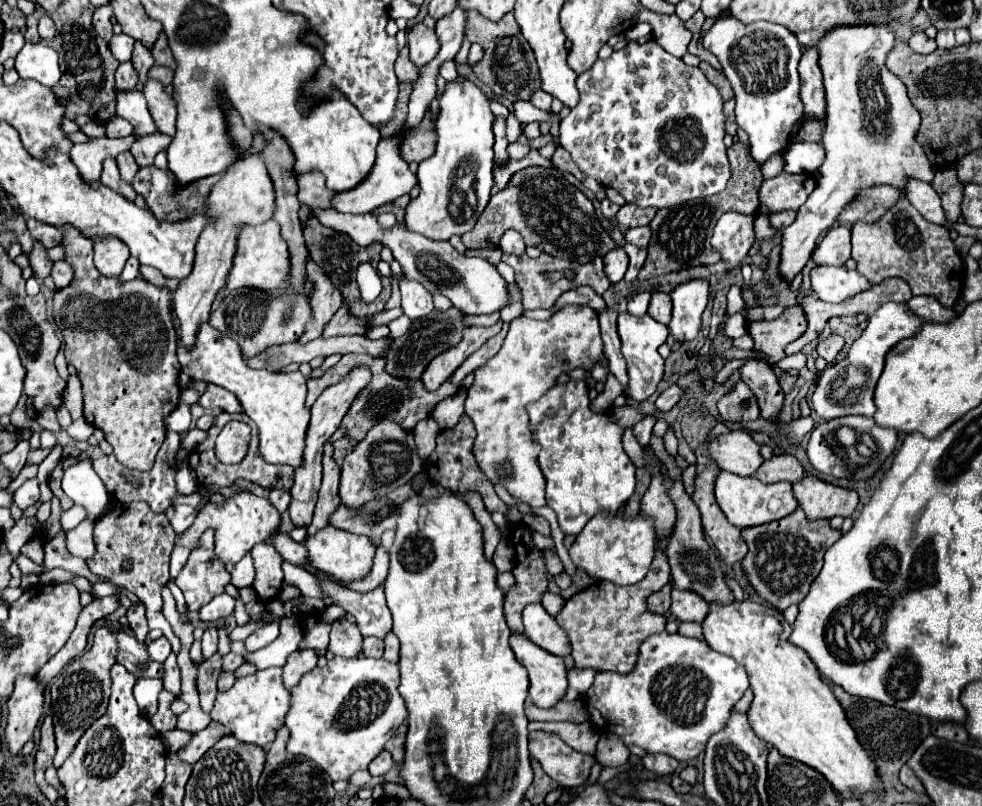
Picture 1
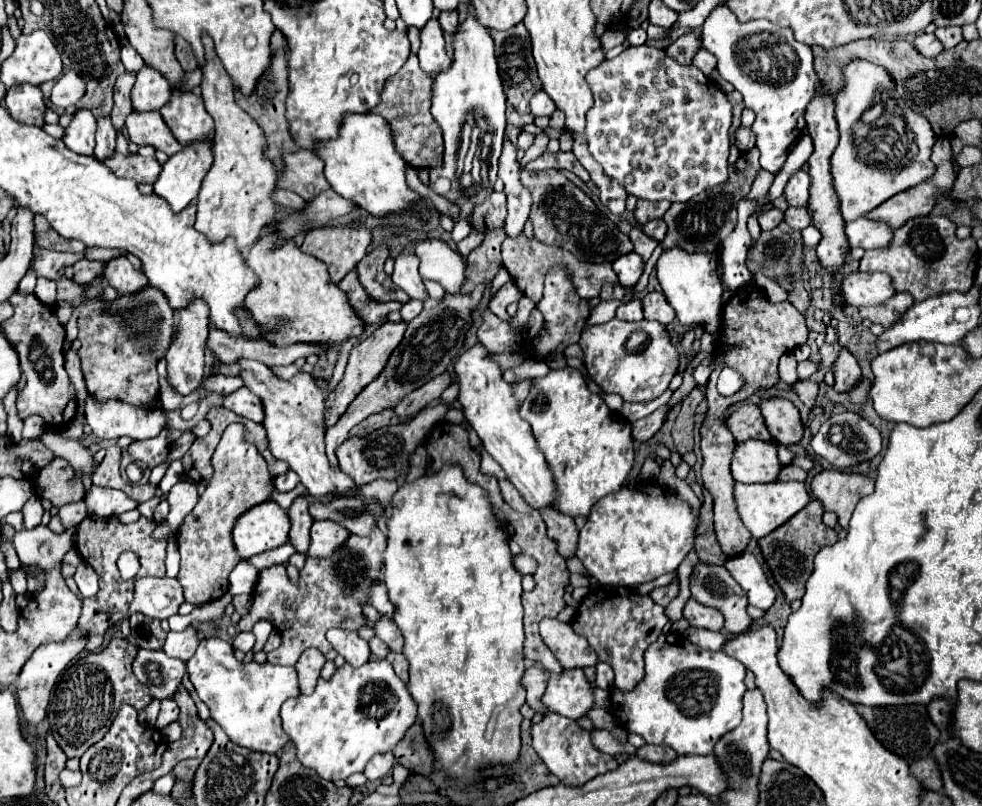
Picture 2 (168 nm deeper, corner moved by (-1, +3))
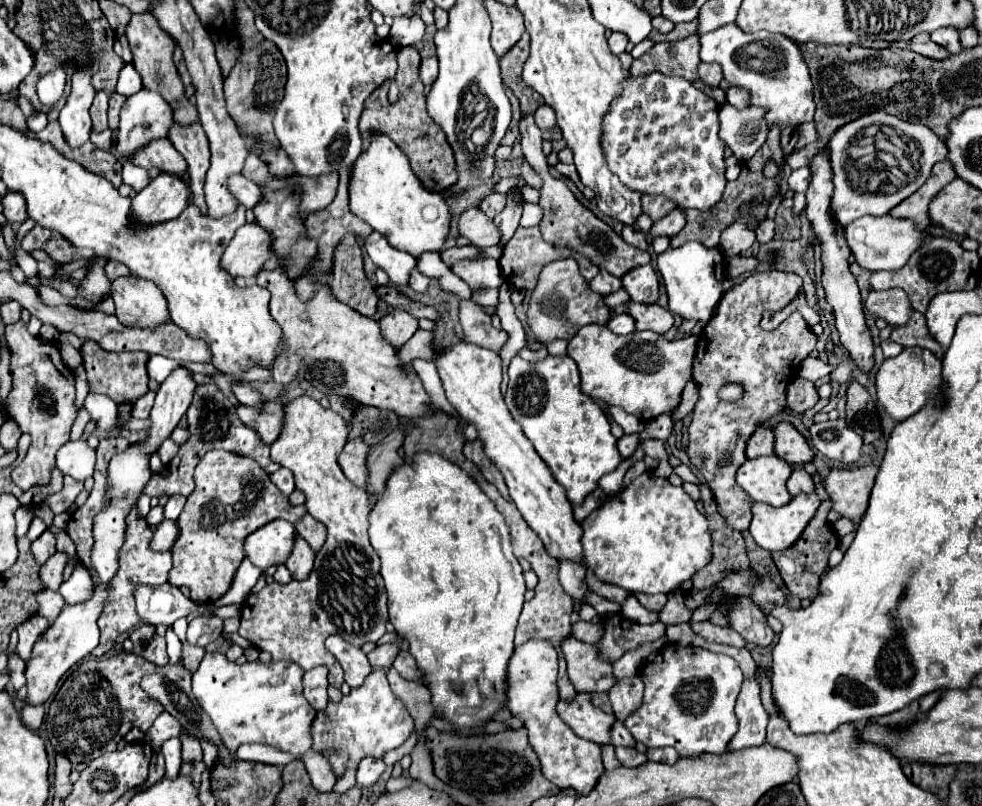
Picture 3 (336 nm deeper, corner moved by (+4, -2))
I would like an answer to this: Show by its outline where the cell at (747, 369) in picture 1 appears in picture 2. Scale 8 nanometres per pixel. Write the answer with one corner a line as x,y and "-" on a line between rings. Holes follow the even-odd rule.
769,399
761,403
761,413
765,417
765,425
779,445
797,445
803,437
803,423
799,419
797,407
787,399

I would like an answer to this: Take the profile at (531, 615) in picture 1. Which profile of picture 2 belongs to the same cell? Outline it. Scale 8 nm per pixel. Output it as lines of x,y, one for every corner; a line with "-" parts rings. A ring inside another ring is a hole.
543,619
539,629
545,645
555,653
565,669
595,667
599,663
595,649
587,643
585,637
577,635
569,623
561,623
557,619

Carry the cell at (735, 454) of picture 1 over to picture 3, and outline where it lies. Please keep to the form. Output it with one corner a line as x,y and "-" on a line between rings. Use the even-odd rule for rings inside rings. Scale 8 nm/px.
760,456
746,460
736,472
736,484
758,502
784,506
792,496
786,490
786,480
792,474
788,462
778,456

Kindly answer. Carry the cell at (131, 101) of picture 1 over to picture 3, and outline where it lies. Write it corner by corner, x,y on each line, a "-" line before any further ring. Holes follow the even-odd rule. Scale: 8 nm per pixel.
168,138
150,140
146,146
138,148
132,154
132,162
136,166
146,168
146,170
156,166
162,172
170,172
170,174
176,174
176,176
186,176
186,162

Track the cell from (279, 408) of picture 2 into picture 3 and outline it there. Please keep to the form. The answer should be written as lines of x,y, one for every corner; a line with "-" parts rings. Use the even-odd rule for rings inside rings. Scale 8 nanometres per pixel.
298,396
298,398
290,400
288,404
282,406
282,412
284,412
282,428
280,428
278,438
270,446
270,458
274,462
278,462
280,466
292,470
292,474
296,478
296,488
306,494
308,514
312,514
316,520
320,520
328,528
328,534
324,546
317,553
316,564
306,580
292,579
288,584
270,582
258,594
248,596
248,600
242,606
242,622
240,622
238,634
242,638
246,638
248,642
252,642
258,650
270,652
272,662
292,660
302,670
308,670
308,668
314,668
320,664
326,666
330,670
330,684
340,688
340,684
344,682
342,666
324,648
326,636
340,634
346,642
350,642
354,646
362,646
366,642
376,642
386,632
384,624
388,620
386,590
384,590
384,582
380,576
380,560
378,560
378,554
368,540
368,526
370,526
370,522
368,522
368,512
370,512
368,510
368,494
366,494
366,490
356,488
352,482
348,482
348,478
344,476
344,472
340,470
340,466
336,462
340,450
344,448
344,442
348,440
348,428
346,428
346,422
342,420
340,414
332,412
330,408
322,408
310,396
-
338,542
346,542
346,564
344,566
334,560
336,556
330,556
337,548
-
323,560
326,560
326,598
322,594
322,582
320,582
318,575
318,571
322,569
-
330,572
336,572
336,576
340,576
336,580
336,596
332,594
334,592
334,578
330,578

